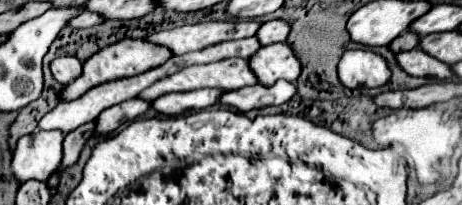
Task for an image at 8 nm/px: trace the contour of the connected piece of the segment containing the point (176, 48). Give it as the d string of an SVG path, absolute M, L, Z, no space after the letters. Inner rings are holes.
M233 20L233 22L203 22L193 26L179 26L173 30L157 32L147 36L145 40L157 46L169 48L173 54L187 54L191 50L203 50L207 46L255 36L255 28L259 22L255 20Z

